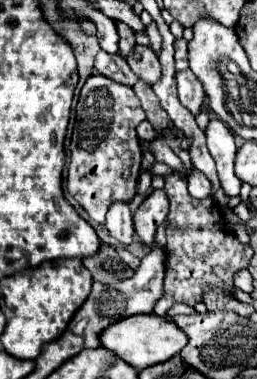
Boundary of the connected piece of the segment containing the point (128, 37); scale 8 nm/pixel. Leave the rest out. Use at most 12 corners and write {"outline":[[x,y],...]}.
{"outline":[[116,22],[120,34],[120,54],[126,58],[136,46],[134,30]]}

